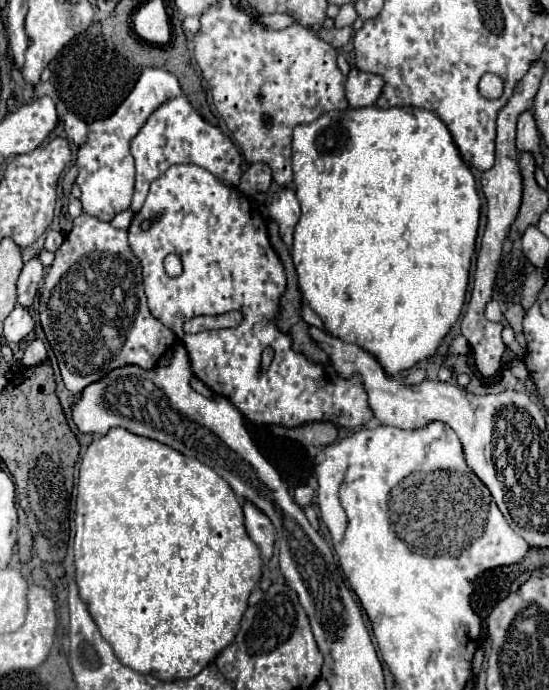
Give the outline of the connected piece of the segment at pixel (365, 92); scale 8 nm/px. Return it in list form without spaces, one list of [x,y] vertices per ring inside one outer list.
[[[353,65],[347,75],[347,81],[345,81],[345,93],[347,93],[349,107],[375,105],[383,93],[383,87],[385,87],[385,81],[381,75],[359,71]]]

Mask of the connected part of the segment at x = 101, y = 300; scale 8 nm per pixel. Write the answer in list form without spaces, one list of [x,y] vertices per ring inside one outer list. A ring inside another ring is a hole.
[[[81,213],[77,219],[73,219],[73,229],[65,237],[59,251],[55,253],[55,263],[51,265],[45,277],[45,287],[41,291],[39,317],[47,341],[57,357],[63,383],[75,399],[79,399],[87,385],[103,379],[103,375],[107,375],[113,369],[137,365],[147,371],[155,367],[159,357],[175,341],[175,333],[167,329],[161,321],[157,321],[147,309],[147,299],[141,281],[141,265],[139,259],[133,257],[129,249],[127,231],[113,229],[109,223],[87,213]],[[115,307],[119,307],[115,315],[107,313],[109,309]]]

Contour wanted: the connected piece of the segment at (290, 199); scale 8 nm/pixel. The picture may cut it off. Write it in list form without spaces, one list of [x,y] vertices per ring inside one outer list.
[[[281,189],[273,195],[269,205],[269,217],[279,225],[279,233],[287,247],[293,243],[293,229],[301,217],[297,195],[291,189]]]

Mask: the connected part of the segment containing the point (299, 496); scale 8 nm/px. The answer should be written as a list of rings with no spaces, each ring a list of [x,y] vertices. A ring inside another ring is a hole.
[[[299,485],[299,487],[295,489],[295,501],[297,501],[301,507],[307,507],[307,505],[311,503],[311,499],[313,499],[313,487],[309,487],[309,485]]]

